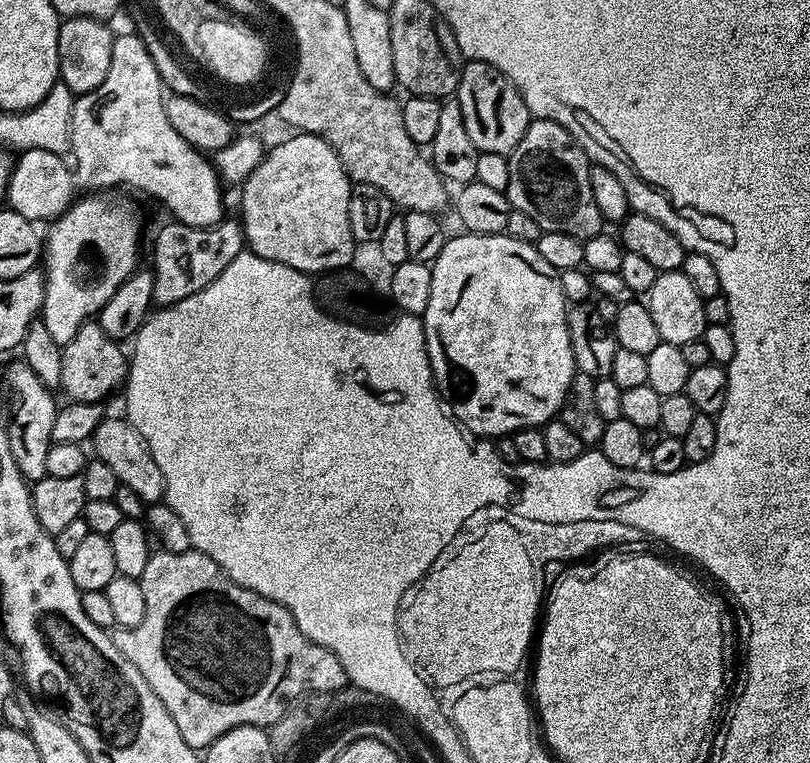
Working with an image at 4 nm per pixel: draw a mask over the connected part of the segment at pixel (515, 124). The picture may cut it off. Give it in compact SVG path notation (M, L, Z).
M467 61L455 97L462 106L462 118L466 118L466 131L480 153L489 151L508 156L522 142L522 134L526 134L530 123L528 101L520 97L520 91L499 69L486 62Z

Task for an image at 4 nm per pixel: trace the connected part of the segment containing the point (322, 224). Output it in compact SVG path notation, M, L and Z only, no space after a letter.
M301 131L300 136L293 138L290 142L285 142L281 145L267 149L265 154L255 170L243 180L240 189L240 213L238 219L244 225L244 243L247 251L253 252L258 258L266 258L270 262L282 262L282 266L290 266L294 270L305 274L323 274L333 270L344 270L349 267L348 264L352 260L352 255L358 249L358 242L352 236L350 230L350 198L352 197L353 181L348 173L344 172L342 162L338 158L335 150L318 135L313 135L311 132Z

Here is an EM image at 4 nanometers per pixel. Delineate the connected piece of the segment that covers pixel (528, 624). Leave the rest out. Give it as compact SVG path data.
M480 528L480 532L460 536L460 540L444 552L440 568L431 568L403 601L398 631L408 661L433 690L442 690L451 684L474 678L474 674L510 676L519 673L520 663L528 652L528 643L534 640L537 620L533 613L542 612L539 603L520 604L524 600L520 592L528 594L532 591L532 568L528 568L528 556L521 550L520 540L512 536L512 528L496 528L496 532L484 532L484 528Z

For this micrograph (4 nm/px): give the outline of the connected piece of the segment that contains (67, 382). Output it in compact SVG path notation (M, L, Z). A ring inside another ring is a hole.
M87 322L81 326L74 338L62 347L62 382L60 388L72 402L99 404L107 401L112 391L125 383L129 361L119 343L111 340L98 322Z

